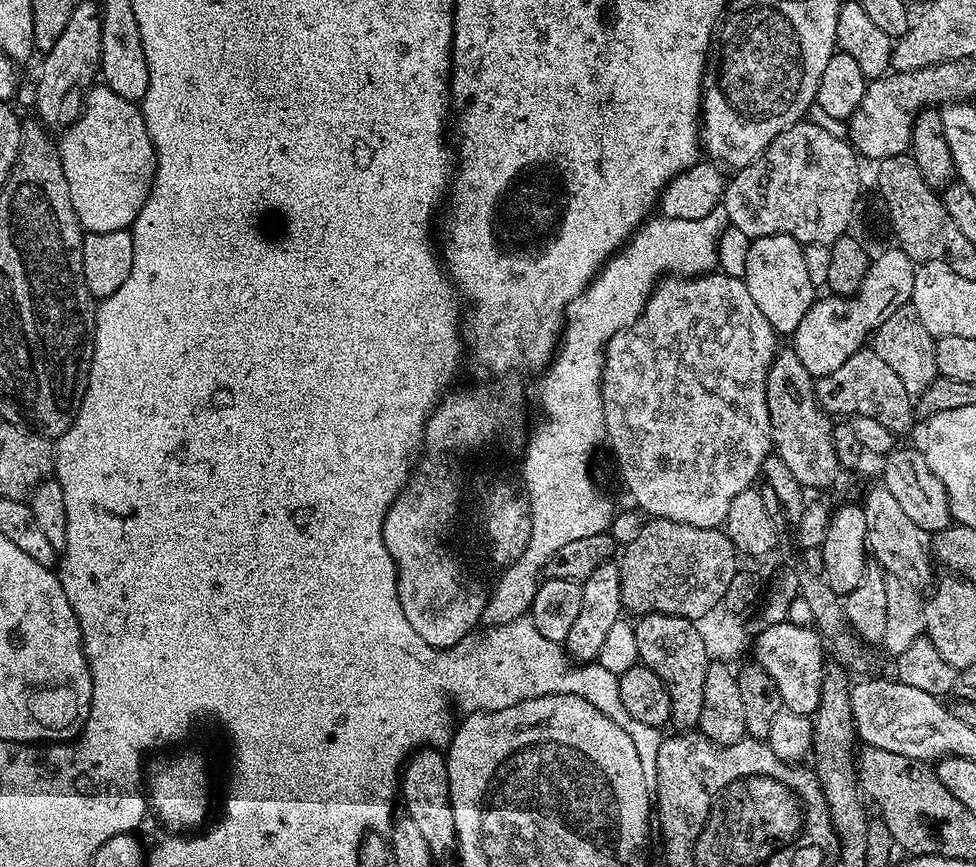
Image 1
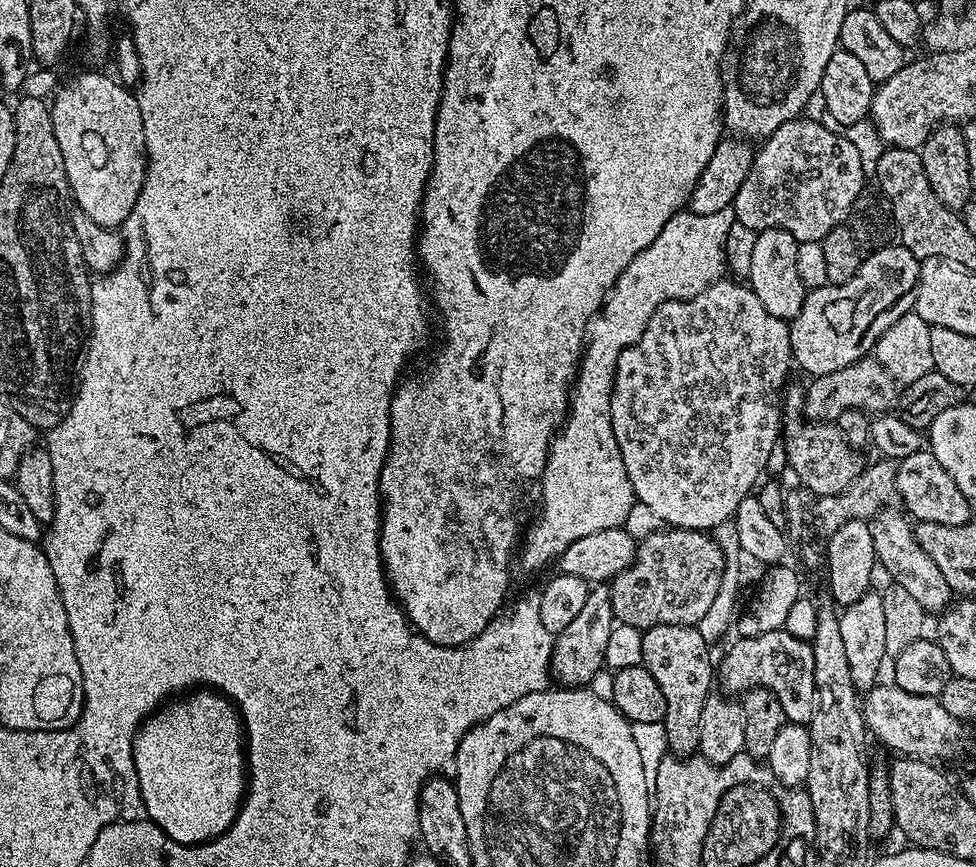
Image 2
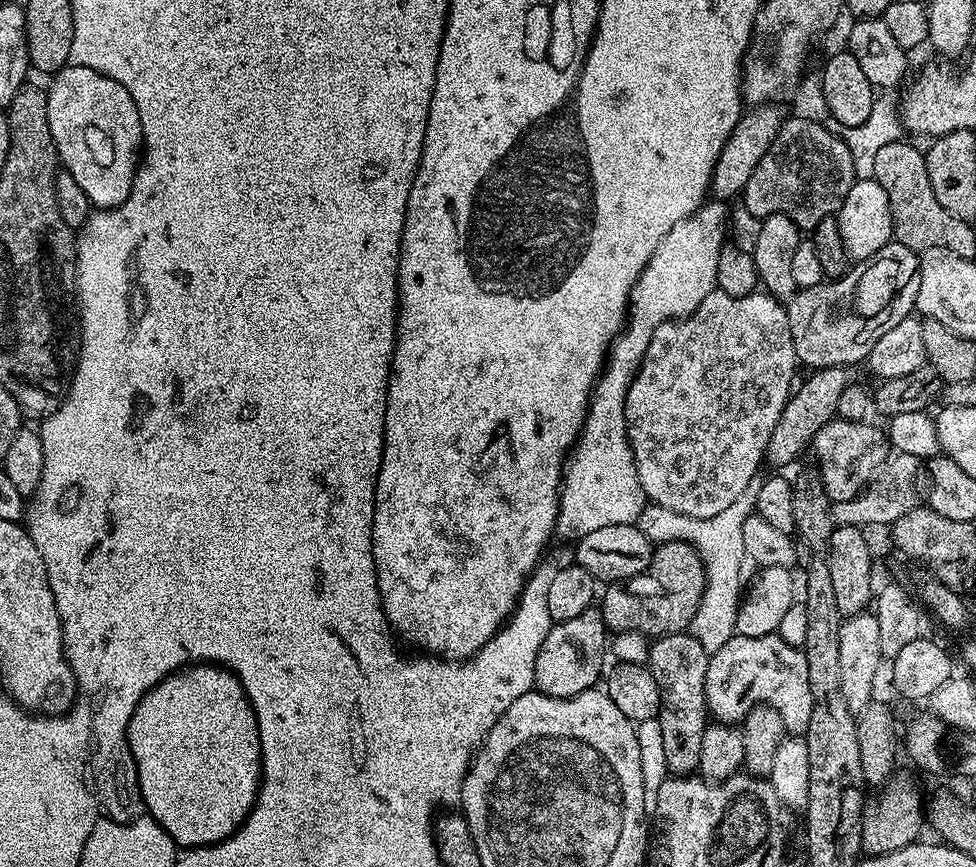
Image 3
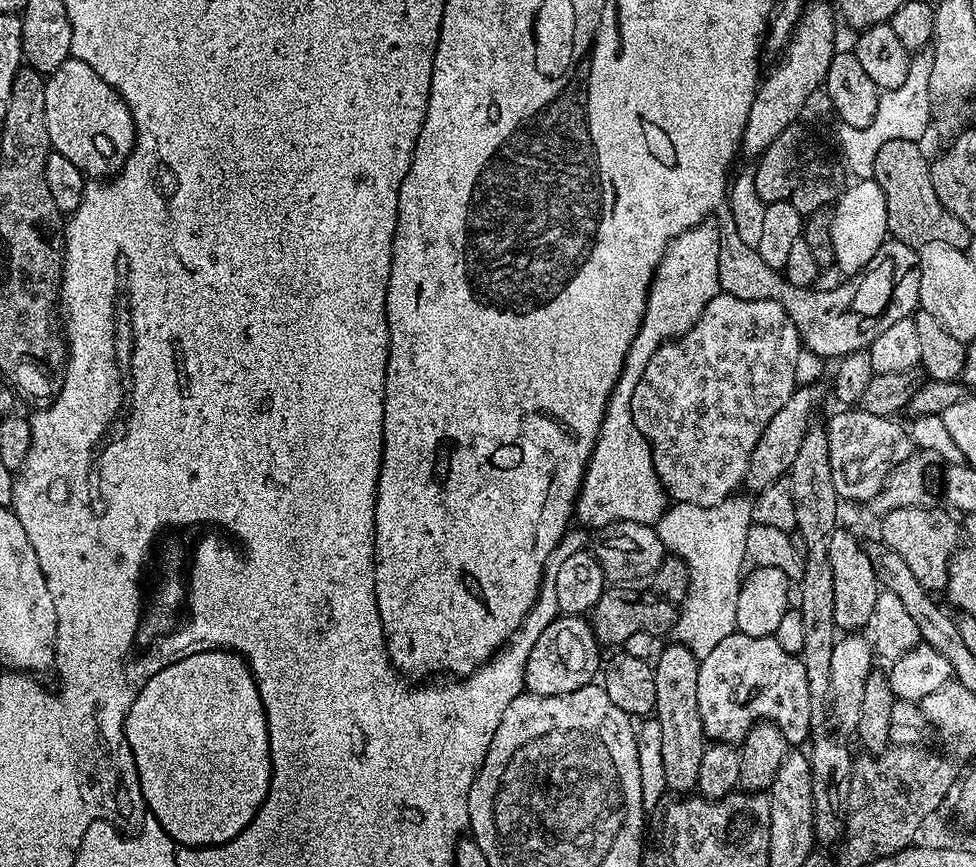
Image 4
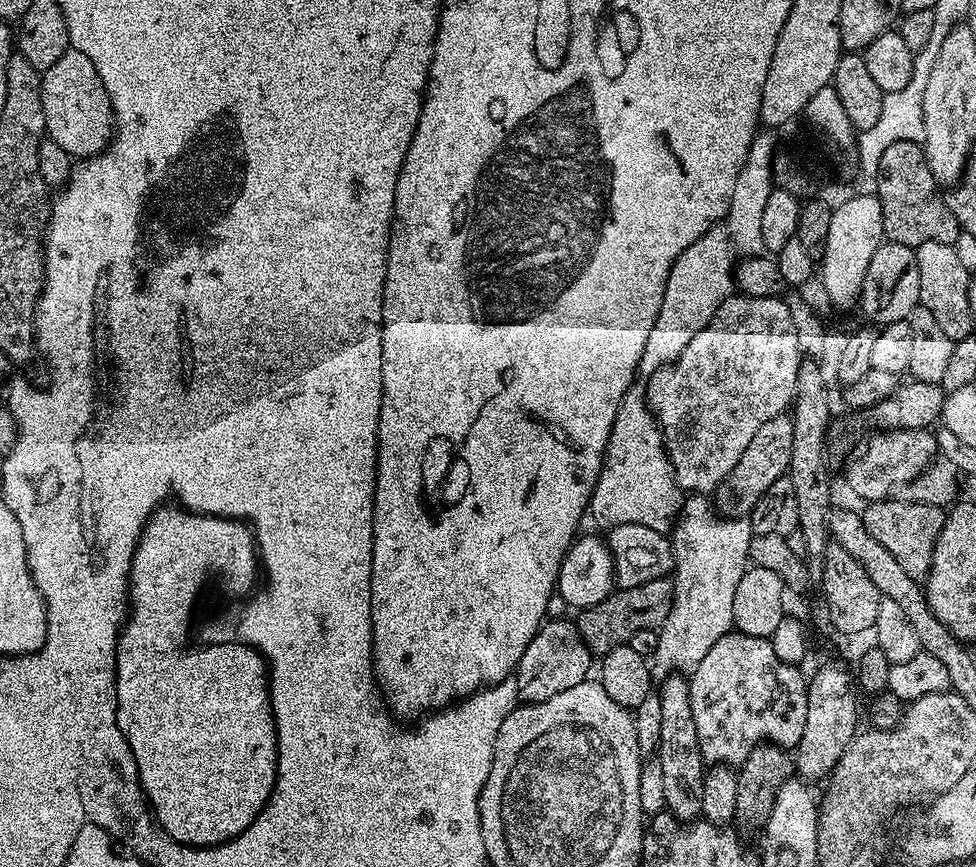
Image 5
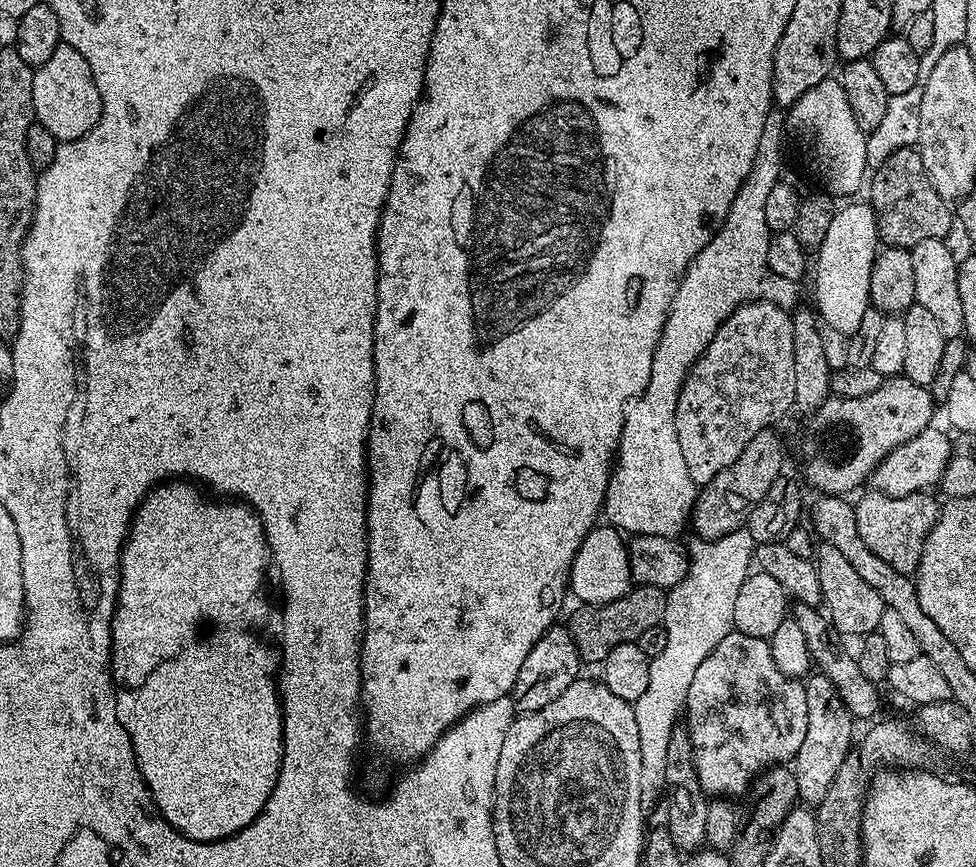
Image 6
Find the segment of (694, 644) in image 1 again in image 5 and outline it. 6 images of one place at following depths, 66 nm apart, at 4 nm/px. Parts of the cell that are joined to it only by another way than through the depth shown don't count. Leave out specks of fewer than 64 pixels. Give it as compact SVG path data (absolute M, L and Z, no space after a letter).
M671 674L663 678L658 688L661 702L662 722L659 744L654 751L655 763L660 766L662 774L662 794L664 795L664 808L671 812L678 820L691 822L702 813L702 786L706 765L702 758L702 750L698 746L698 730L694 727L694 710L690 710L689 677L684 674Z

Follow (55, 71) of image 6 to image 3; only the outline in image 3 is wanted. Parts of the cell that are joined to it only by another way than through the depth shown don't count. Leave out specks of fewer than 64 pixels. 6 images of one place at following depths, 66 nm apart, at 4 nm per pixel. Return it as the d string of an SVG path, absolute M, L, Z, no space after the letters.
M68 64L51 77L52 85L47 85L48 101L46 102L46 118L50 126L50 134L54 138L56 155L63 171L68 172L82 186L86 198L92 206L103 210L115 208L127 198L132 189L132 180L136 177L138 157L142 152L142 122L138 118L138 106L134 98L114 78L106 78L106 74L98 74L98 70L90 70L86 66Z

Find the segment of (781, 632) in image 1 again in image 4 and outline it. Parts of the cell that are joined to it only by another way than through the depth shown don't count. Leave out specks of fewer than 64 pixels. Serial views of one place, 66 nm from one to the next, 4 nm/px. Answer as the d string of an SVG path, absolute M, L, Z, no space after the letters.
M735 630L700 660L698 714L702 714L705 737L712 742L739 745L754 725L768 720L782 730L789 745L800 746L813 731L806 666L797 653L782 650L775 635L751 637Z

